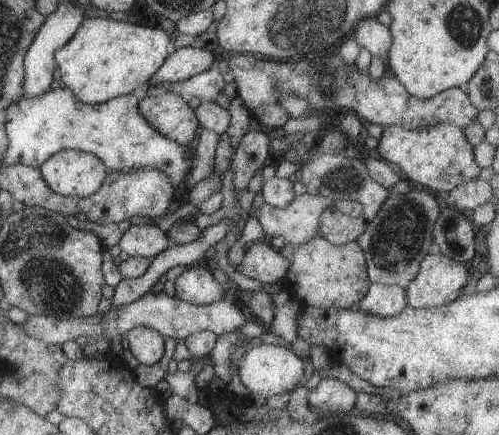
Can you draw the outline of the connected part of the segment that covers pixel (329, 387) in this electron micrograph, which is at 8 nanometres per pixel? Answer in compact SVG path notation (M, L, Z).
M322 377L314 388L307 391L307 403L332 414L353 412L357 393L346 383L333 377Z

